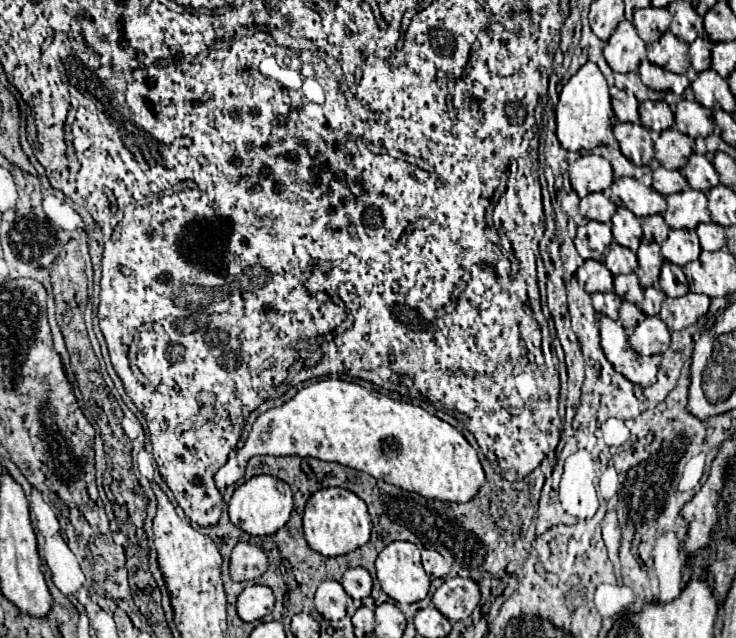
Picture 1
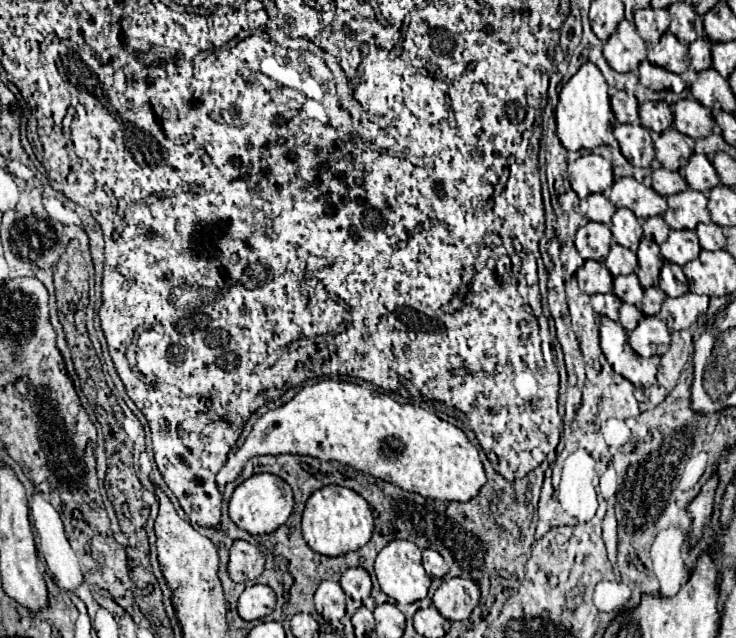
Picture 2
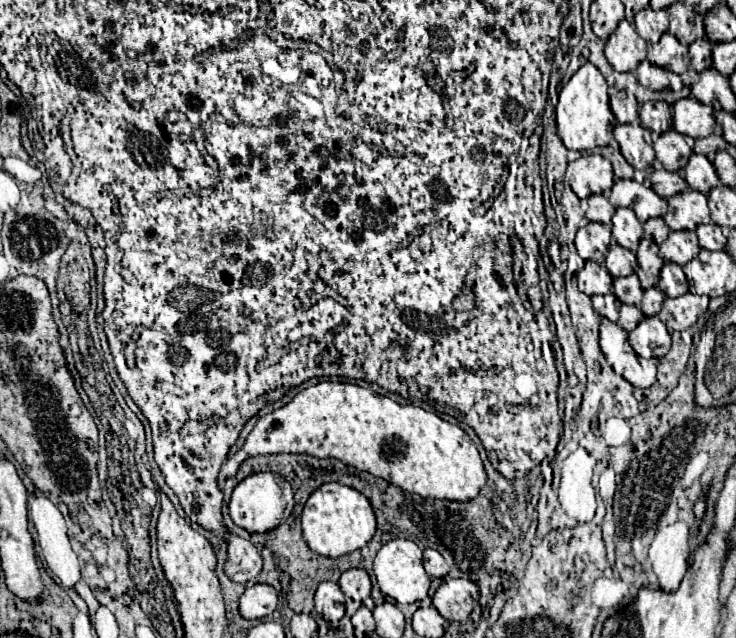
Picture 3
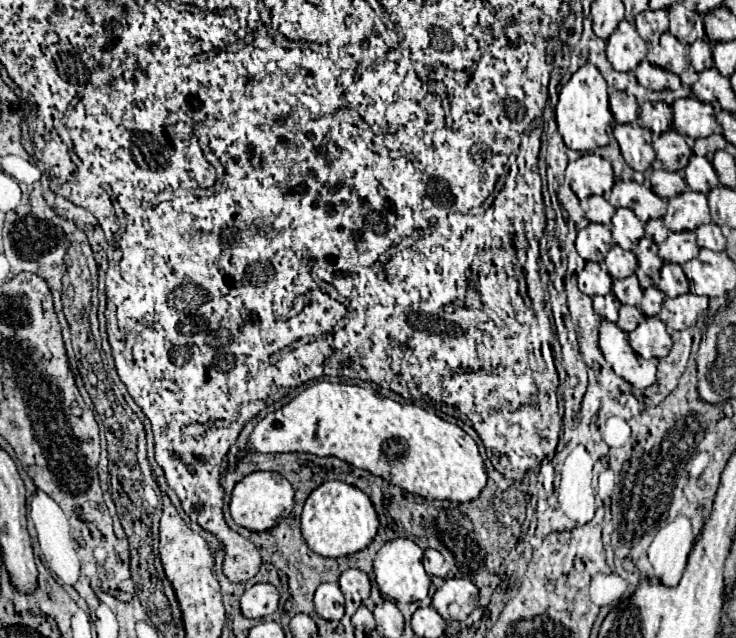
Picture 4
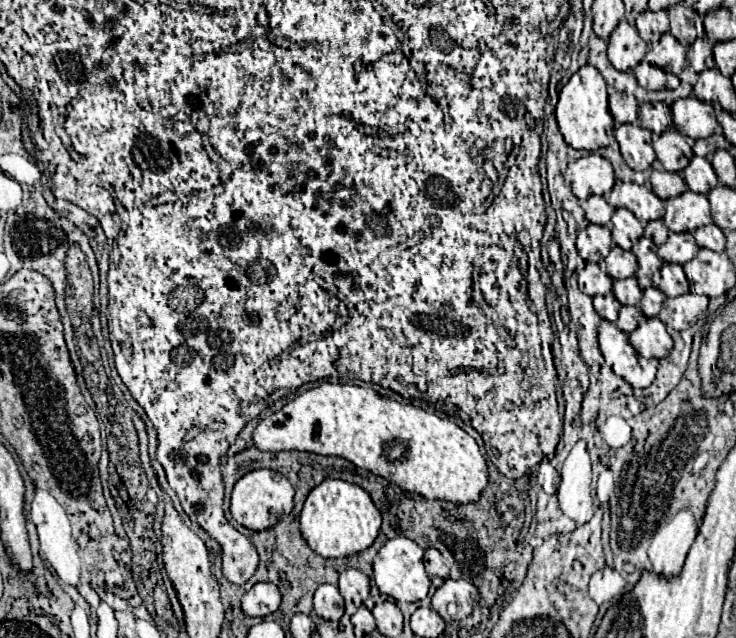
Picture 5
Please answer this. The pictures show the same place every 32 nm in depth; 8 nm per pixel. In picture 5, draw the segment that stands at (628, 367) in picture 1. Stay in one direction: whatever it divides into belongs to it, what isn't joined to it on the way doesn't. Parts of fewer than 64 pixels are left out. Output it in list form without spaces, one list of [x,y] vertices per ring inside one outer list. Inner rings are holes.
[[[602,320],[598,326],[598,342],[606,364],[632,388],[648,388],[654,382],[658,360],[640,358],[630,346],[628,334],[618,330],[616,324]]]

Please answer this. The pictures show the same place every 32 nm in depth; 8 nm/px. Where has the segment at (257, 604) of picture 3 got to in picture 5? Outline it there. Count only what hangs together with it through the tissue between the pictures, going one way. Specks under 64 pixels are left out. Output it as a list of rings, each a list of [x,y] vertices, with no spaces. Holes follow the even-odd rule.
[[[258,582],[254,584],[242,598],[242,610],[246,616],[262,618],[278,610],[280,606],[280,590],[276,584]]]

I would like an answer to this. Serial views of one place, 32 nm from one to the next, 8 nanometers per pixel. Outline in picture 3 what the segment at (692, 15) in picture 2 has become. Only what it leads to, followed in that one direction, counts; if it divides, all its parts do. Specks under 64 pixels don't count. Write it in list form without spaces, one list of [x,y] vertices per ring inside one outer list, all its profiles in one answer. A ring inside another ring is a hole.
[[[676,2],[668,8],[670,14],[670,34],[674,34],[682,44],[692,44],[705,36],[704,16]]]

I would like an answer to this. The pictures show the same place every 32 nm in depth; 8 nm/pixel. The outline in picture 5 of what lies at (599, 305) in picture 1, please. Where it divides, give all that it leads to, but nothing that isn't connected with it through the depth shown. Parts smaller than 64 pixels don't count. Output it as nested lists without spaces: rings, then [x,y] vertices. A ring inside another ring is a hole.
[[[608,294],[608,296],[596,296],[596,298],[594,298],[594,308],[596,308],[596,312],[598,312],[604,320],[608,320],[608,322],[612,322],[612,324],[618,320],[620,302],[618,302],[612,294]]]

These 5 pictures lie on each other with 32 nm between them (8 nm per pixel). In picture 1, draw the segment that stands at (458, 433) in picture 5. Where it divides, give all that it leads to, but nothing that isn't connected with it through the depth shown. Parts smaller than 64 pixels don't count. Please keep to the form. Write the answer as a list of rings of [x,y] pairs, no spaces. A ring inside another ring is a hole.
[[[334,378],[308,384],[302,390],[298,390],[298,394],[286,404],[260,414],[244,446],[234,456],[230,456],[228,462],[216,472],[214,478],[216,478],[218,490],[224,492],[228,484],[238,482],[244,476],[246,462],[252,456],[264,456],[264,454],[302,456],[302,458],[312,456],[326,462],[340,462],[344,466],[362,470],[388,484],[400,486],[402,490],[418,492],[424,498],[436,498],[436,500],[448,500],[448,502],[472,500],[486,480],[476,450],[470,446],[470,442],[464,438],[464,434],[458,428],[428,414],[420,406],[398,402],[398,400],[388,398],[386,394],[380,394],[378,390],[364,388],[356,382],[334,380]]]

